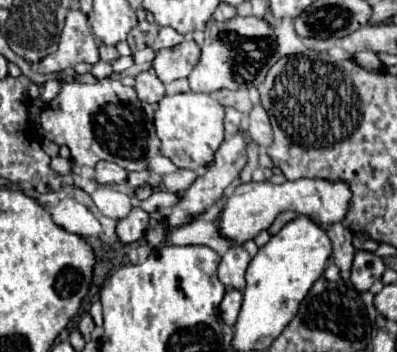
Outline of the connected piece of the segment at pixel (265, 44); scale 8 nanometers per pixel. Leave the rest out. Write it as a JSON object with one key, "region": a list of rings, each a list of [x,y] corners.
{"region":[[[233,17],[231,21],[225,23],[217,23],[211,21],[205,29],[205,41],[201,45],[201,59],[195,65],[195,69],[189,75],[189,85],[191,91],[195,93],[211,93],[217,89],[241,89],[243,85],[257,85],[269,71],[269,67],[277,61],[277,39],[275,39],[275,31],[273,27],[259,17]]]}

